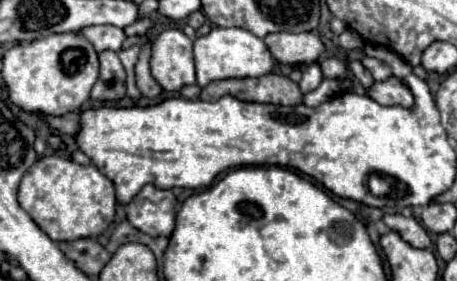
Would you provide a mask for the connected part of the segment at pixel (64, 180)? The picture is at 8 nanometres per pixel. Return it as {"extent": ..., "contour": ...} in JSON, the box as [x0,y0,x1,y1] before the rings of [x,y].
{"extent":[19,156,115,242],"contour":[[[41,156],[23,176],[19,204],[55,242],[99,236],[115,216],[115,186],[95,166],[81,166],[61,156]]]}

